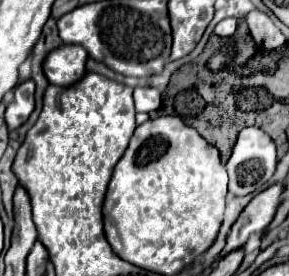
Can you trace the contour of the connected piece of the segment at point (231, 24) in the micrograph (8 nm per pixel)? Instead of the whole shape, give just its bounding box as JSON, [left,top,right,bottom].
[215,17,239,39]

